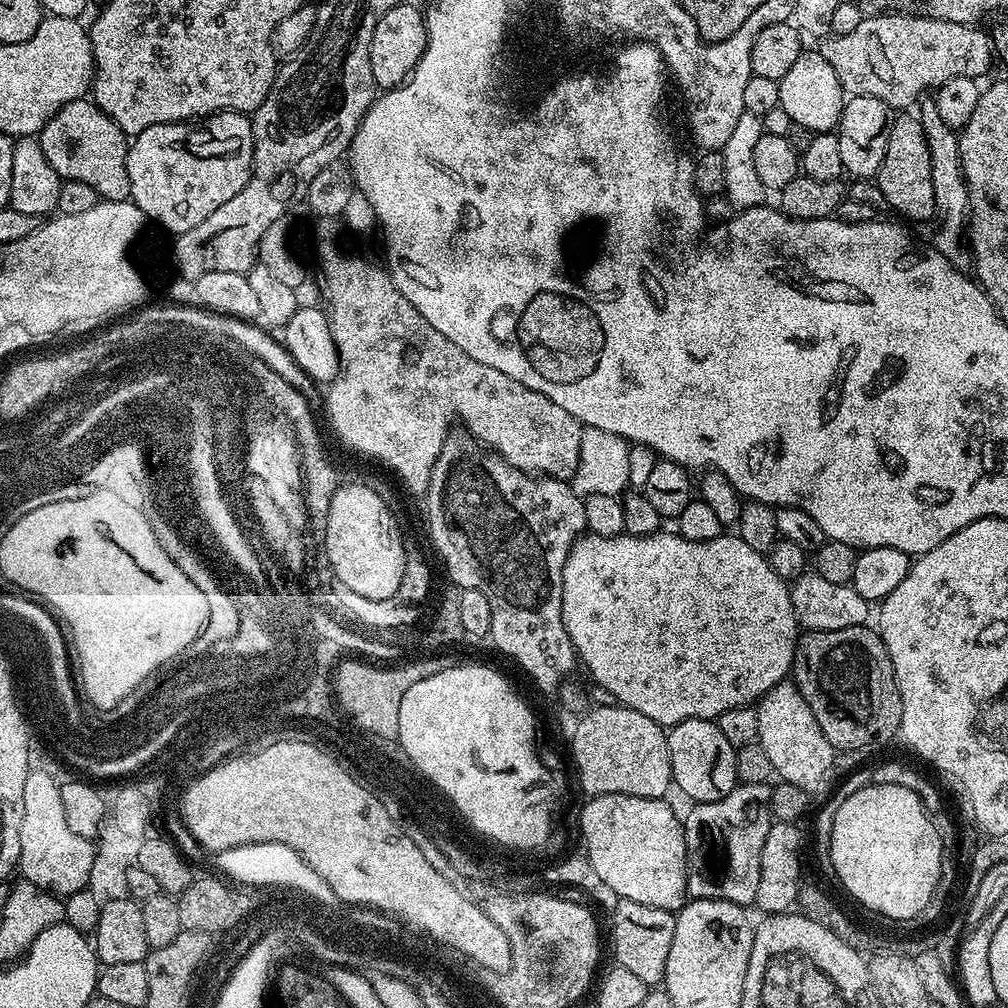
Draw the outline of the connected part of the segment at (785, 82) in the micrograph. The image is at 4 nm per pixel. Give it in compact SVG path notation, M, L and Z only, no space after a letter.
M818 50L802 51L794 66L780 80L779 107L790 114L797 129L805 128L808 134L833 131L839 125L845 99L846 93L838 82L838 74L834 74L834 66L830 66Z

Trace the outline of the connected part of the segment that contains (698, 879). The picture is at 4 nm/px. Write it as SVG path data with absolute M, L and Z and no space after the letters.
M740 784L718 802L691 805L688 817L685 815L682 820L688 847L688 894L691 899L729 900L741 906L755 905L762 842L766 842L766 834L774 823L772 813L768 811L771 797L772 788L768 784Z

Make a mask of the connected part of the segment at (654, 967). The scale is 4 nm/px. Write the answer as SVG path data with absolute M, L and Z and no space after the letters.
M622 900L610 913L612 920L612 952L616 955L615 963L621 968L631 970L642 982L656 986L664 979L666 957L670 955L670 942L674 942L676 917L658 906L642 906L642 902Z

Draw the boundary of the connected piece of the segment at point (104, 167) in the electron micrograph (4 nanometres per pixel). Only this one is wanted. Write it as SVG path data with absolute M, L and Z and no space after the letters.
M91 99L75 100L62 106L62 110L46 122L38 139L46 162L50 162L63 179L94 186L100 200L129 199L130 178L126 170L129 137Z

